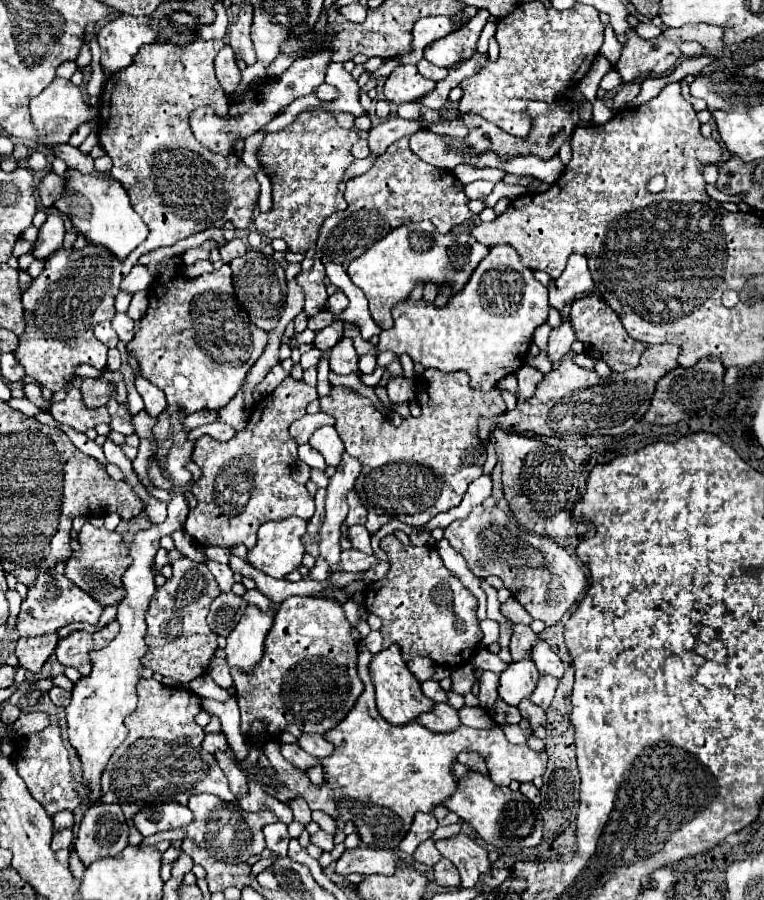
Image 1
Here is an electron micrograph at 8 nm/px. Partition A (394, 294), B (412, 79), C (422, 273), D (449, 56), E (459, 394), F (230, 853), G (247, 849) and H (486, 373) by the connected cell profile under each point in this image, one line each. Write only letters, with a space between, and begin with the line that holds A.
A C
B
D
E
F G
H

